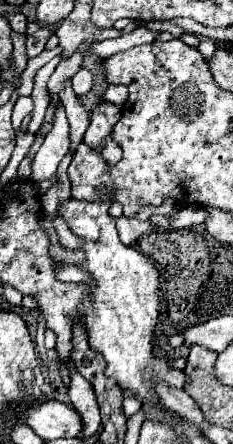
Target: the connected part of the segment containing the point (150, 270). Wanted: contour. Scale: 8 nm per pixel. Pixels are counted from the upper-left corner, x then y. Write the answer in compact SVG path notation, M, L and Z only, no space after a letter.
M69 198L57 208L57 216L67 222L75 236L83 238L79 246L85 252L81 270L95 282L83 300L91 348L105 356L107 376L115 378L121 388L133 390L139 400L151 400L157 398L151 378L157 376L173 388L185 388L185 374L151 352L151 334L159 316L159 272L149 258L119 240L115 220L107 214L109 206L111 204L85 204Z

